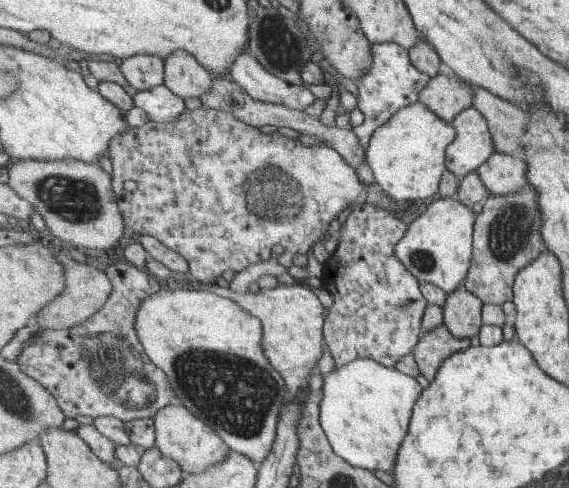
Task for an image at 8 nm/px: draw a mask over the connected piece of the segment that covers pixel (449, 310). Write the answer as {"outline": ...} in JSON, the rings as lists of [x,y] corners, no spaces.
{"outline":[[[459,288],[448,295],[443,307],[444,325],[458,338],[470,338],[479,335],[484,321],[482,312],[484,303],[472,291]]]}

